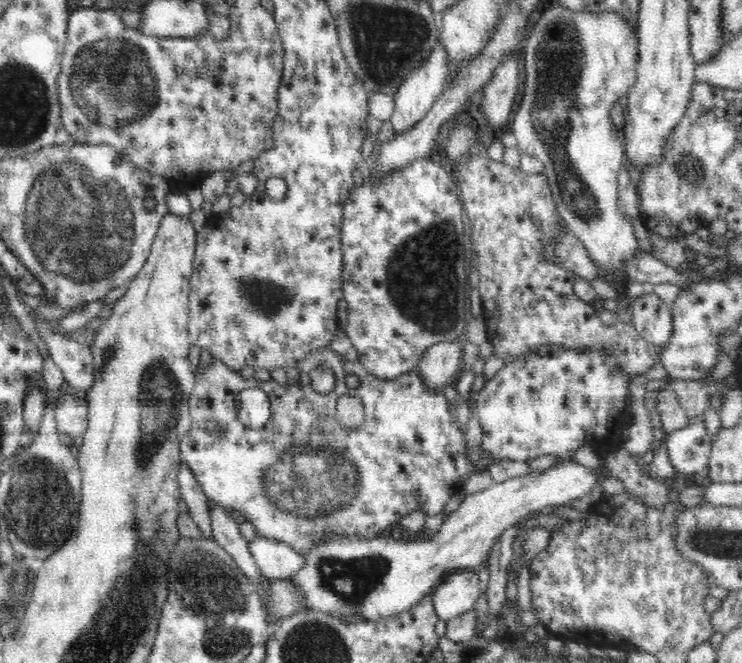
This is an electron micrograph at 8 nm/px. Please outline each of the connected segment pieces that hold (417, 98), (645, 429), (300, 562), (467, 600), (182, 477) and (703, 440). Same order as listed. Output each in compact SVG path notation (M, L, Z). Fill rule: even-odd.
M438 40L434 43L429 55L421 62L421 65L413 68L408 73L408 76L404 77L397 91L392 94L395 105L390 120L395 133L403 133L405 130L413 127L433 107L433 104L443 91L449 75L450 63L448 63L448 53L446 53L442 41Z
M660 358L658 362L643 375L633 377L629 385L629 395L632 398L631 423L622 432L621 448L630 455L642 456L652 448L654 441L654 427L650 414L645 407L646 384L649 380L666 380L669 378L668 371L662 366Z
M256 536L249 542L249 549L268 579L290 579L306 564L304 554L282 541Z
M476 569L453 573L431 592L434 610L440 620L449 621L473 609L480 592Z
M182 460L179 462L177 479L180 493L182 493L182 499L190 509L189 515L193 518L200 532L202 532L205 537L212 537L208 499L202 491L202 487L200 487L200 483L198 483L198 480L194 477L192 470L190 470L190 467Z
M691 418L684 428L674 430L665 440L675 472L686 474L690 481L703 478L713 446L703 418Z

